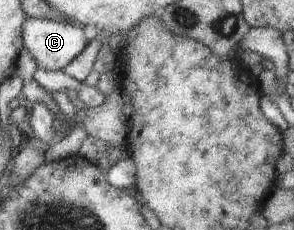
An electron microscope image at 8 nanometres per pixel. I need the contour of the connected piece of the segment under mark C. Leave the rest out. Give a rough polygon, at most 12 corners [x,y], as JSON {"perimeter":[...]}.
{"perimeter":[[27,17],[23,48],[63,71],[88,43],[83,27]]}

